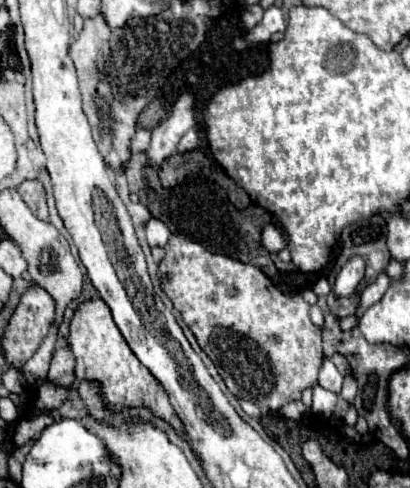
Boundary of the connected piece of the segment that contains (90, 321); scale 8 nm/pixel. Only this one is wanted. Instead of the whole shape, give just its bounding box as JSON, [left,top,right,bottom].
[68,299,184,433]

